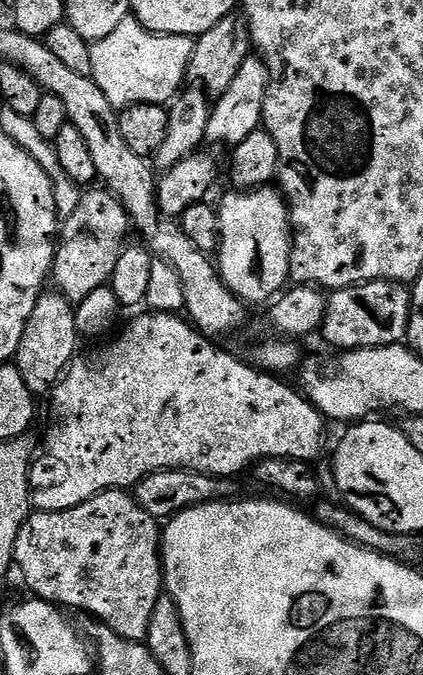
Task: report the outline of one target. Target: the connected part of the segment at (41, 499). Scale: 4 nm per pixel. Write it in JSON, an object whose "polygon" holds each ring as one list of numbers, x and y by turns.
{"polygon":[[151,310,145,311,145,316,136,316,124,329,119,329,120,337,117,340,112,340,109,344,104,344,101,348,96,348,93,352,77,355,76,359,68,365,67,373,60,378,60,383,52,389,50,393,50,399,52,399,52,408,56,411,56,425,48,432,48,456,41,455,39,459,32,465,32,506,33,509,41,512,65,512,71,508,76,508,82,502,86,502,90,498,97,496,99,492,110,492,113,490,128,490,133,486,140,483,141,480,145,480,150,474,155,472,165,472,167,468,187,468,190,472,204,472,208,476,219,476,221,478,236,478,239,472,244,472,251,469,259,460,264,460,268,456,289,456,290,458,298,458,299,460,306,460,309,462,315,461,315,456,319,454,324,448,324,424,326,425,326,417,320,413,320,409,308,399,307,396,301,394,299,391,296,392,288,384,283,384,283,379,277,378,275,375,269,374,251,363,243,364,236,356,231,356,224,348,215,348,213,341,209,339,205,333,201,332,199,328,193,326,183,315,175,312,154,312]]}

